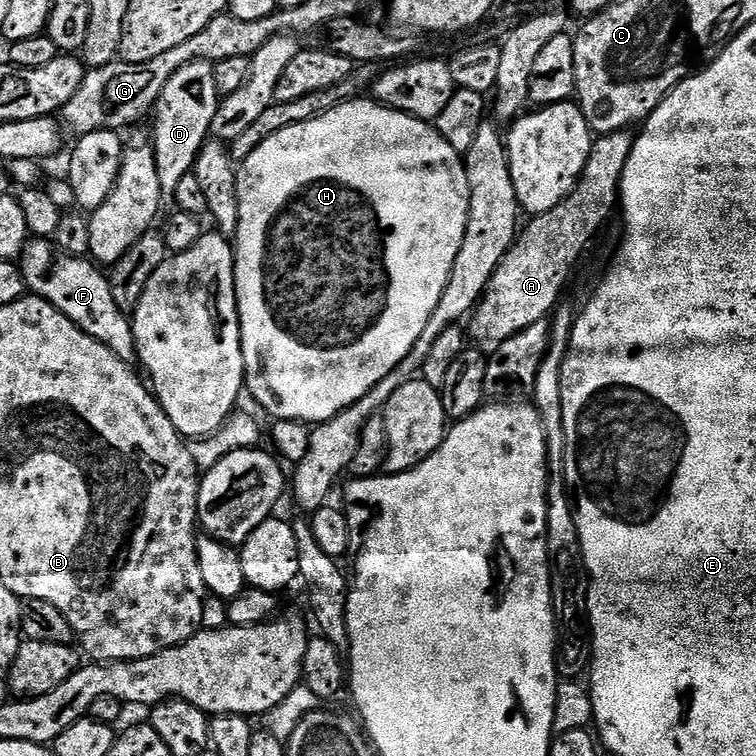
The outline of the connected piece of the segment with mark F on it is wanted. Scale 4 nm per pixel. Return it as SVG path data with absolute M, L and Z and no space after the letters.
M29 239L18 257L20 273L24 275L24 287L33 296L50 302L78 330L90 334L115 356L129 362L137 359L136 339L129 313L118 310L107 275L91 259L67 256L52 240Z

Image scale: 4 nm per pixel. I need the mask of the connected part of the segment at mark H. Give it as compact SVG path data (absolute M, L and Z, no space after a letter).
M364 99L347 100L320 116L270 134L239 165L236 174L236 308L240 311L244 382L247 395L252 395L269 412L269 417L278 420L302 420L309 426L318 425L361 400L375 384L386 378L386 374L393 372L404 361L406 354L410 354L414 342L418 342L418 334L426 330L426 322L430 322L430 314L434 314L438 298L442 298L442 290L446 290L454 258L458 258L458 250L466 234L470 190L461 153L456 152L450 142L443 140L429 121L386 108L376 103L375 99Z

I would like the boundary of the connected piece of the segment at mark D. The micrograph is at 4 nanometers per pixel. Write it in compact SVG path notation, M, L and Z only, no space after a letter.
M195 60L182 66L182 70L166 82L166 90L162 90L154 109L156 121L152 124L150 137L158 166L158 186L162 188L162 205L175 205L178 182L192 171L202 146L208 143L221 99L218 86L214 86L214 65L208 60Z

